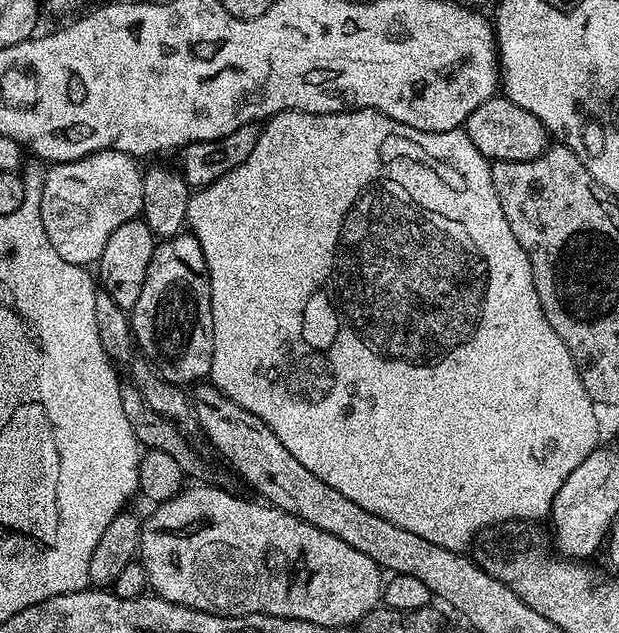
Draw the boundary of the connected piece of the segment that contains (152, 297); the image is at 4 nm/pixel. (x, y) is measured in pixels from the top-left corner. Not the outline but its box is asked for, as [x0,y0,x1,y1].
[130,232,214,388]

